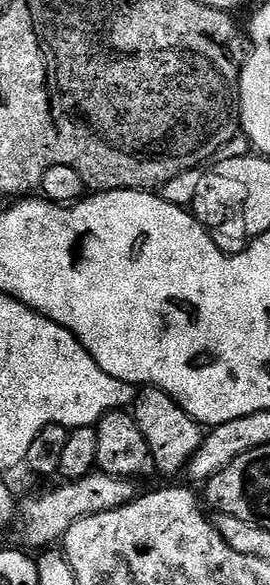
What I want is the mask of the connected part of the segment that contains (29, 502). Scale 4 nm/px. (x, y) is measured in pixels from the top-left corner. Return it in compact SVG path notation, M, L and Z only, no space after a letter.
M98 471L85 475L76 481L59 483L56 489L47 489L36 497L22 498L17 509L17 525L23 528L24 546L35 551L43 551L54 543L62 542L63 536L69 531L73 523L86 517L101 515L105 511L117 511L135 500L137 490L136 482L130 477L118 477Z

